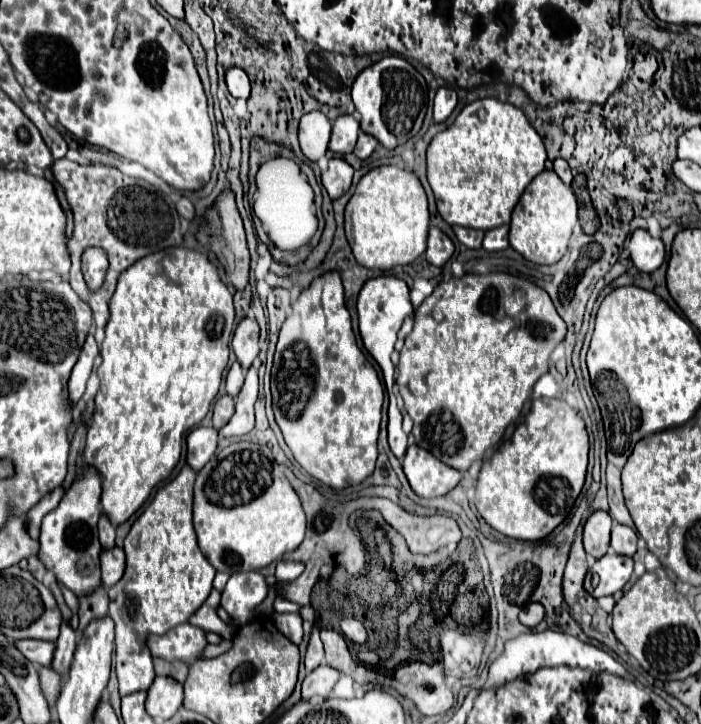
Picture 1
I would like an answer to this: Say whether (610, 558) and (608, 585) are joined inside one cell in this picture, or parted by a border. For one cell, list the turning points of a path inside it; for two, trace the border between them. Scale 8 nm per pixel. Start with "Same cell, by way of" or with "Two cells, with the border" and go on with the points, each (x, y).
Same cell, by way of (607, 572)

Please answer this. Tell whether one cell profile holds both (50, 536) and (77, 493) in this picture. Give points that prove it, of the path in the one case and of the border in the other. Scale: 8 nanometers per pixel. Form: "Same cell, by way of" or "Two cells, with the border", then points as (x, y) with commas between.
Same cell, by way of (54, 532)

